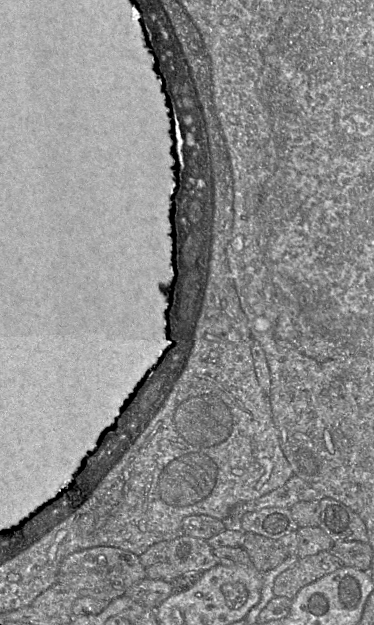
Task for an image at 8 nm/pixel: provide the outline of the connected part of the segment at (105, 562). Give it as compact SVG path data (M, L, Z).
M94 547L71 553L60 564L57 583L79 594L109 602L125 596L127 590L146 578L146 568L139 556L115 547Z

